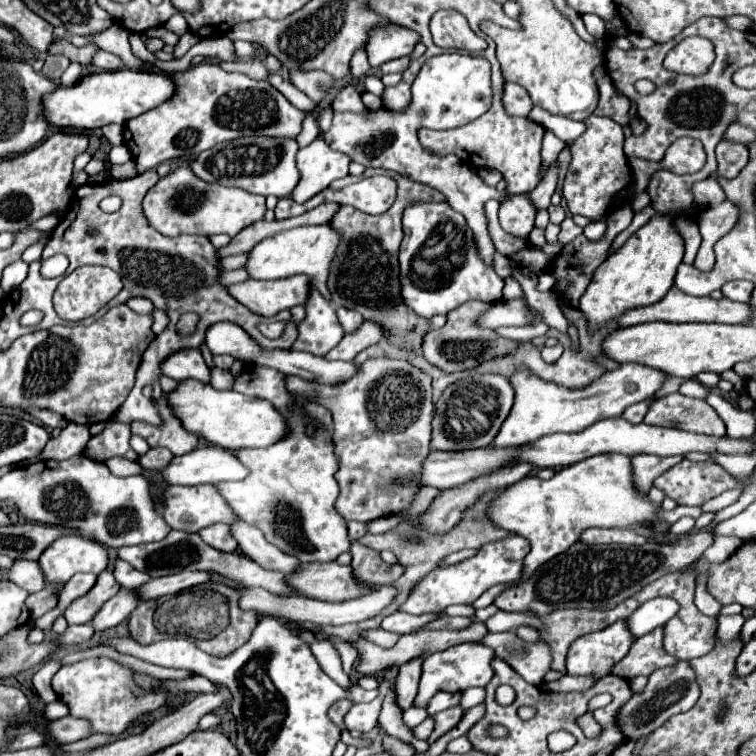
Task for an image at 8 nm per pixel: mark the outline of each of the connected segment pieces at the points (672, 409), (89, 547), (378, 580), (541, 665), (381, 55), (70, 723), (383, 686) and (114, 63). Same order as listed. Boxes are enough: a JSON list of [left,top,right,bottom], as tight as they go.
[[644,393,726,437],[42,535,108,583],[352,541,404,585],[482,631,552,685],[366,25,418,67],[48,715,94,743],[346,677,390,733],[92,51,126,71]]

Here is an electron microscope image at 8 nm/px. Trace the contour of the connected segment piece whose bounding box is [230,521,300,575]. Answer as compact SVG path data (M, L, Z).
M238 521L234 525L230 525L232 535L236 537L240 549L254 559L258 565L262 565L264 569L272 569L272 571L282 571L284 575L294 573L300 567L300 561L292 555L286 555L284 551L280 551L276 545L268 543L264 539L264 535L260 533L260 529Z

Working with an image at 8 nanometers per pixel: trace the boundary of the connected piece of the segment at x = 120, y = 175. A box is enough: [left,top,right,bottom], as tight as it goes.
[109,165,136,180]

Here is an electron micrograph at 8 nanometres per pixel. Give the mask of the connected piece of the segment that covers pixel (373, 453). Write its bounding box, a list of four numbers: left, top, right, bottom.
[286,359,432,521]

